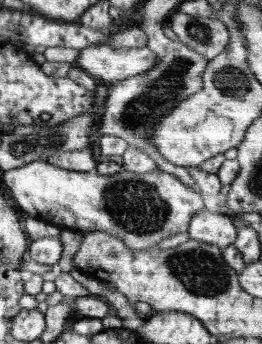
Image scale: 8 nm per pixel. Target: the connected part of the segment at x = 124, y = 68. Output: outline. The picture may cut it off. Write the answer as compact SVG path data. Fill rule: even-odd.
M89 45L80 49L74 65L93 77L99 76L109 85L151 70L158 60L148 46L111 48L109 45Z

